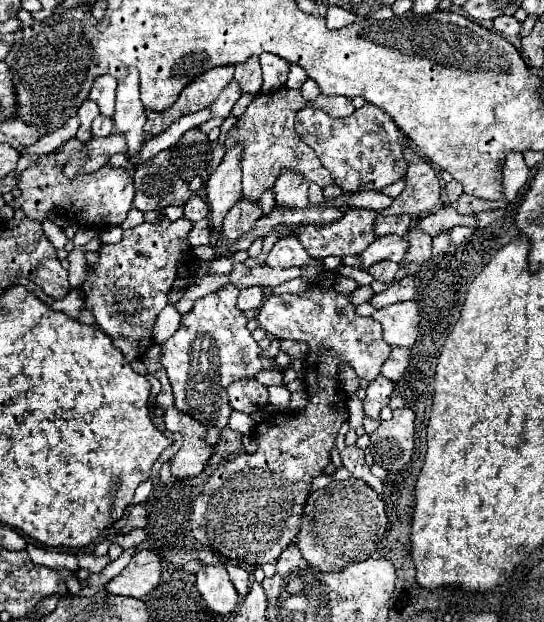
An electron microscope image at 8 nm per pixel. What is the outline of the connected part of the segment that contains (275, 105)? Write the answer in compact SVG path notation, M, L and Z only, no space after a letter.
M283 87L271 95L259 95L253 103L245 109L245 113L237 119L237 125L227 131L227 139L223 143L225 149L241 143L241 169L243 169L243 197L259 199L265 189L273 187L279 171L283 167L293 167L295 171L303 173L309 181L317 183L319 187L327 187L333 183L331 173L319 163L315 151L301 141L295 133L295 115L299 109L307 107L309 103L301 97L299 89Z

